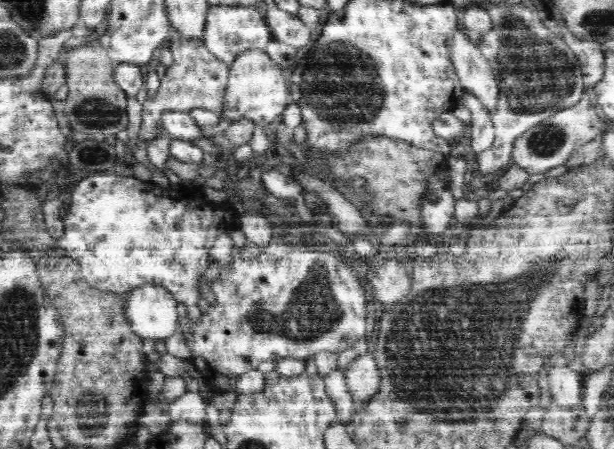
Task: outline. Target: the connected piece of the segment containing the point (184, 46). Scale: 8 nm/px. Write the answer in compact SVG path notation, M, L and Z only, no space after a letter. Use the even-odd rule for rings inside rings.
M175 33L170 37L168 46L174 61L168 68L161 70L161 87L155 97L147 98L142 105L143 125L140 125L139 141L153 141L159 137L159 131L163 131L161 118L168 111L189 112L203 108L222 114L230 66L213 56L203 41L190 41Z

